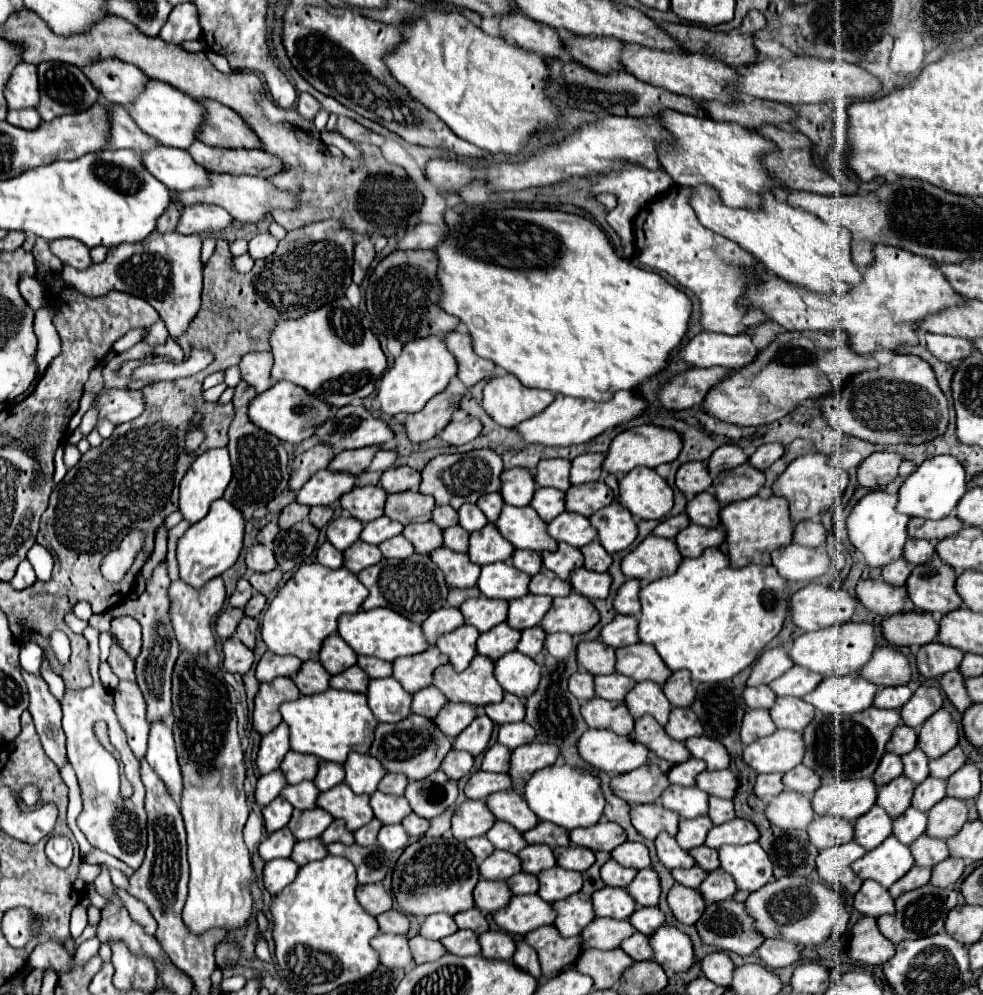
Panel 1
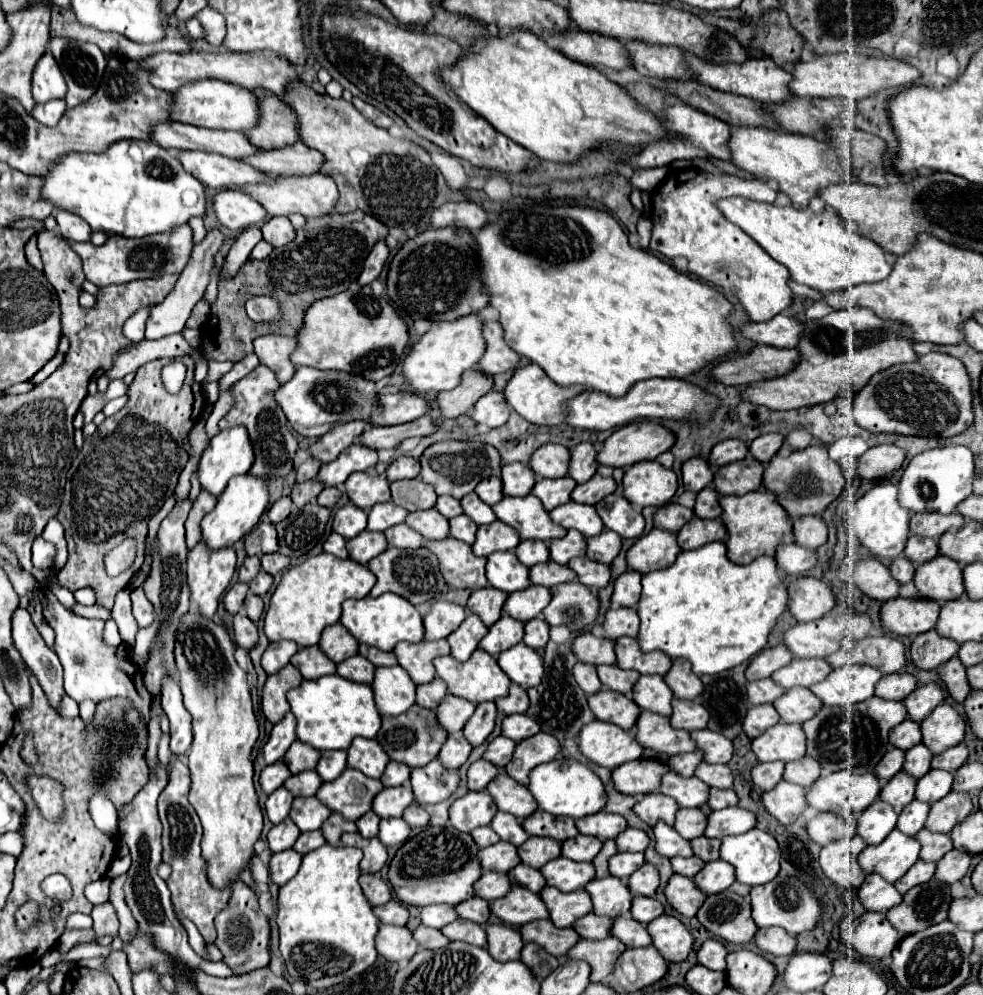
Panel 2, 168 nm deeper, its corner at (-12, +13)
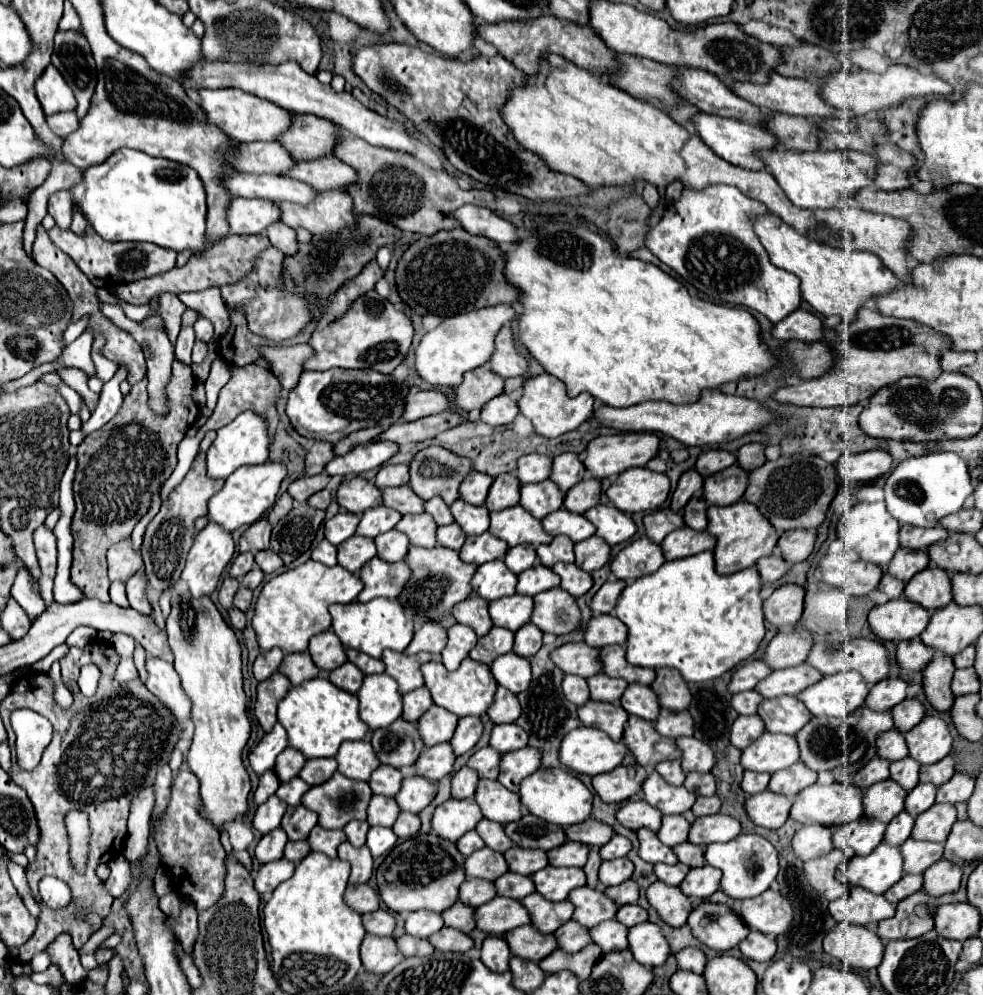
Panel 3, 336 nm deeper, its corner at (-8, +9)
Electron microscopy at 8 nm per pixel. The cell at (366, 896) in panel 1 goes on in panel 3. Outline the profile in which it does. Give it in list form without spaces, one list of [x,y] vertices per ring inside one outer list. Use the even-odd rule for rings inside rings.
[[[358,884],[358,886],[348,886],[344,892],[344,902],[356,910],[358,914],[374,912],[380,906],[380,898],[376,890],[372,890],[368,884]]]

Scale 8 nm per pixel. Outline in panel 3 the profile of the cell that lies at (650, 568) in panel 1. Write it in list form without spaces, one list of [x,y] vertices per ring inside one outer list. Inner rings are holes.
[[[638,538],[622,548],[610,562],[610,572],[624,582],[632,582],[656,572],[664,564],[662,548],[648,538]]]

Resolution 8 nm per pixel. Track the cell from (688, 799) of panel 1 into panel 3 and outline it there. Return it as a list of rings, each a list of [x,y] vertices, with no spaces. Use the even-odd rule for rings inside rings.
[[[652,772],[642,784],[642,798],[658,808],[662,814],[682,814],[692,808],[696,796],[684,786],[670,786],[660,778],[658,772]]]

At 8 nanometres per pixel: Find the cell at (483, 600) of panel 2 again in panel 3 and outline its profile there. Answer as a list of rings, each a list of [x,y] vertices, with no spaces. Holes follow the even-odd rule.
[[[470,596],[464,602],[456,604],[452,610],[452,616],[456,618],[456,622],[470,626],[478,638],[486,636],[492,628],[492,620],[488,614],[488,602],[480,596]]]

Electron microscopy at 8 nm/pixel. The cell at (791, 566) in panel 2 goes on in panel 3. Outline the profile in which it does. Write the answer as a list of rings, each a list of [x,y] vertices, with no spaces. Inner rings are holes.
[[[766,556],[766,558],[760,558],[756,562],[756,568],[758,568],[758,574],[760,574],[760,580],[764,584],[770,584],[770,582],[776,582],[778,578],[782,578],[788,570],[790,570],[790,564],[784,562],[780,556]]]

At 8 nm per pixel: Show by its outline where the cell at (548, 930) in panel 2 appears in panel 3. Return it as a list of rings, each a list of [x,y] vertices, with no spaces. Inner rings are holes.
[[[526,924],[516,930],[510,930],[504,940],[508,940],[508,948],[512,956],[518,958],[528,958],[532,962],[540,962],[546,958],[550,952],[558,948],[556,938],[552,934],[540,934],[534,926]]]

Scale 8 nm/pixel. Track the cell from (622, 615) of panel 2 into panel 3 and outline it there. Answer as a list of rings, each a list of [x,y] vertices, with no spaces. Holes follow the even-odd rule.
[[[604,614],[604,616],[592,616],[586,630],[584,630],[584,642],[592,648],[602,648],[608,644],[624,644],[626,642],[626,626],[616,616]]]

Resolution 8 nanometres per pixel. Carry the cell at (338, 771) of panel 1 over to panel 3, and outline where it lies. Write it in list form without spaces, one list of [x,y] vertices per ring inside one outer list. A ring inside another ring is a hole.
[[[314,758],[304,764],[304,768],[300,770],[298,776],[308,786],[318,786],[318,784],[326,782],[336,772],[336,768],[338,768],[338,764],[334,758]]]

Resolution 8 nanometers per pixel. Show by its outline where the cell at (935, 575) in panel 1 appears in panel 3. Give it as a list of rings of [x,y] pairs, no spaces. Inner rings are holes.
[[[928,566],[906,584],[904,594],[910,602],[920,604],[926,610],[944,608],[946,604],[952,602],[950,576],[946,570],[938,566]]]

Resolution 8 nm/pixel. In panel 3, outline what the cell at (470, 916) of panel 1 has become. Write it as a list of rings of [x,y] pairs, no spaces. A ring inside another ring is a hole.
[[[456,902],[452,908],[448,908],[448,910],[442,912],[444,926],[456,928],[456,930],[460,930],[464,934],[470,934],[474,930],[474,926],[476,926],[476,922],[472,918],[472,912],[474,910],[470,906],[466,906],[462,902]]]

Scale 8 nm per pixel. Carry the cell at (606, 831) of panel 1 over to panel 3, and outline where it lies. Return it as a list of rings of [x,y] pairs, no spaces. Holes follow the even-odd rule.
[[[588,818],[580,824],[568,826],[566,830],[566,838],[574,840],[574,842],[582,842],[586,846],[604,846],[610,838],[612,838],[612,828],[604,822],[598,822],[594,818]]]

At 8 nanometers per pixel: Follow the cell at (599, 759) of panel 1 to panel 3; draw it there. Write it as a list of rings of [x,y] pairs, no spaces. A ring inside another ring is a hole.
[[[578,726],[562,738],[558,760],[578,774],[596,776],[614,770],[624,760],[626,752],[624,742],[612,742],[602,730]]]

